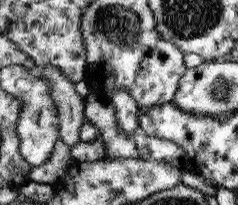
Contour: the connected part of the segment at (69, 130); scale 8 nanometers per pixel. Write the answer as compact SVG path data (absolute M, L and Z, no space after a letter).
M52 65L40 66L41 77L50 84L50 96L56 102L60 112L59 137L70 148L80 144L80 132L84 125L84 98L75 90L75 83L66 79L66 75Z

